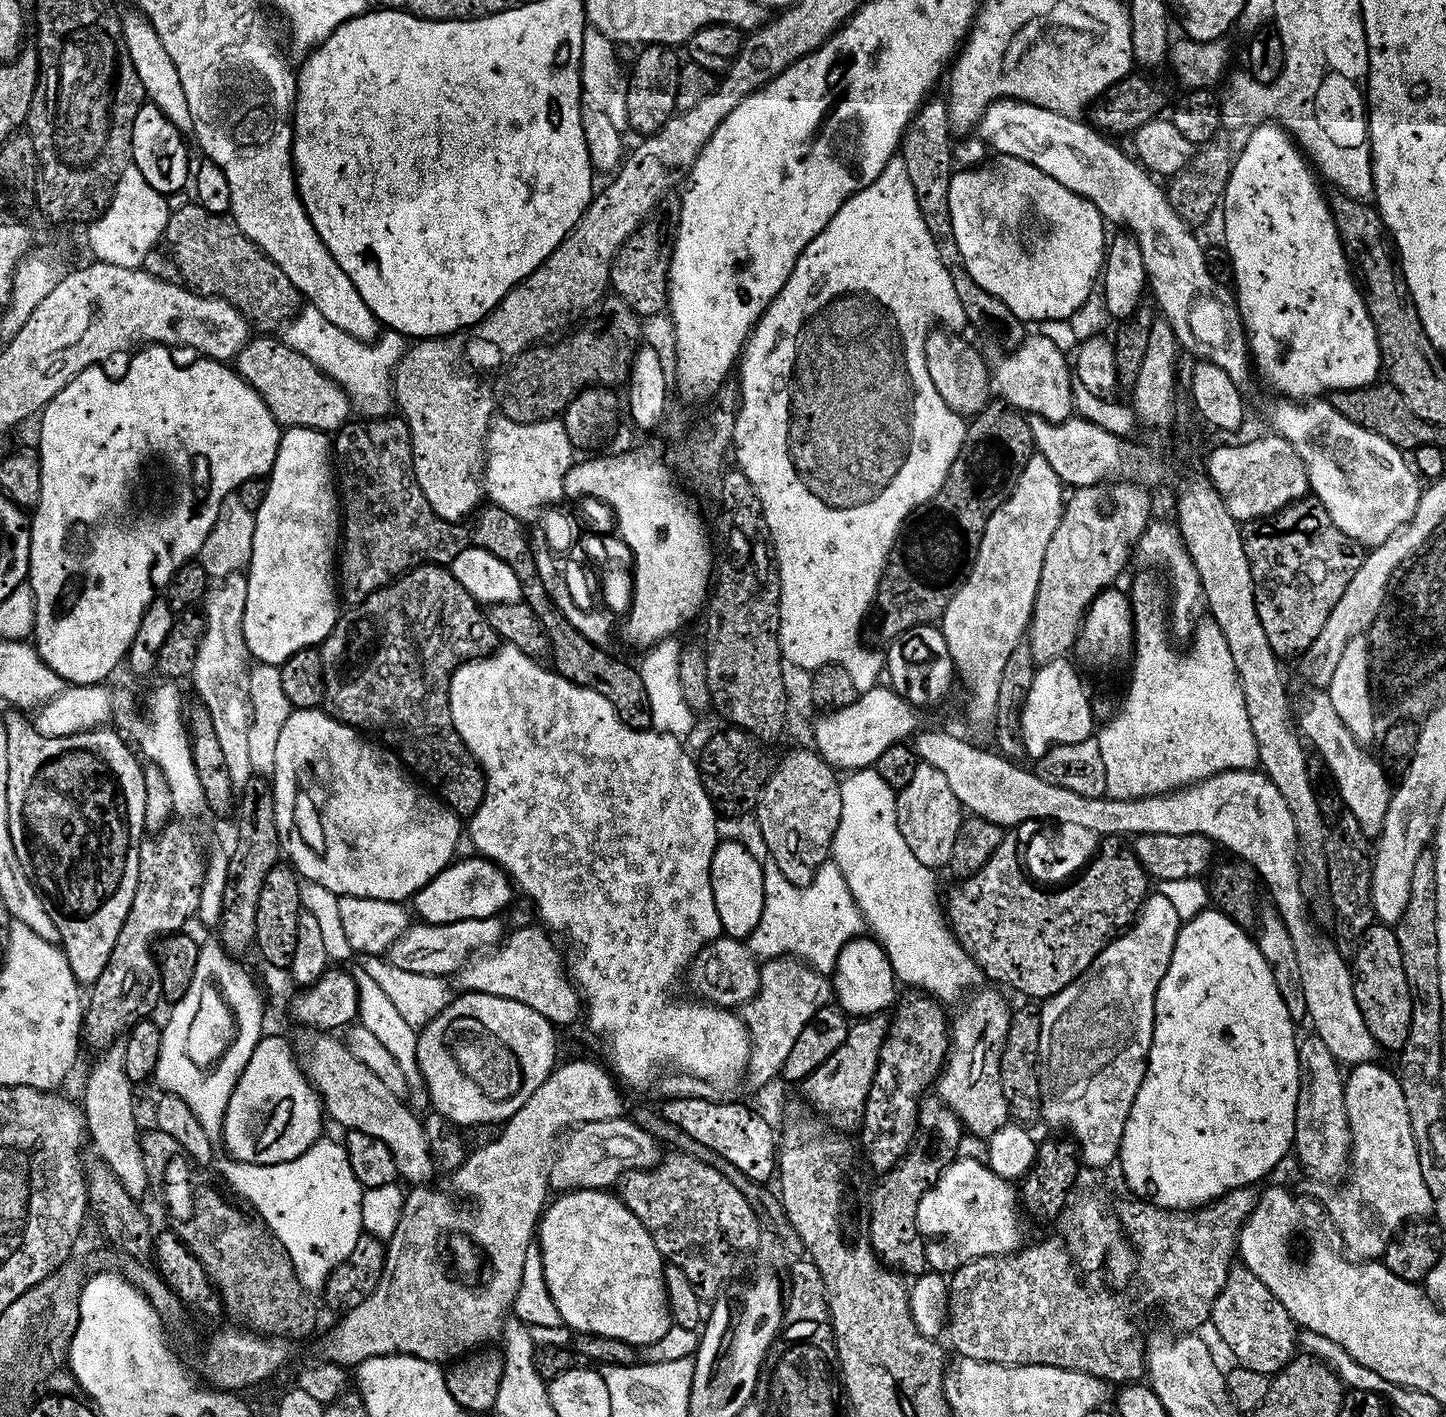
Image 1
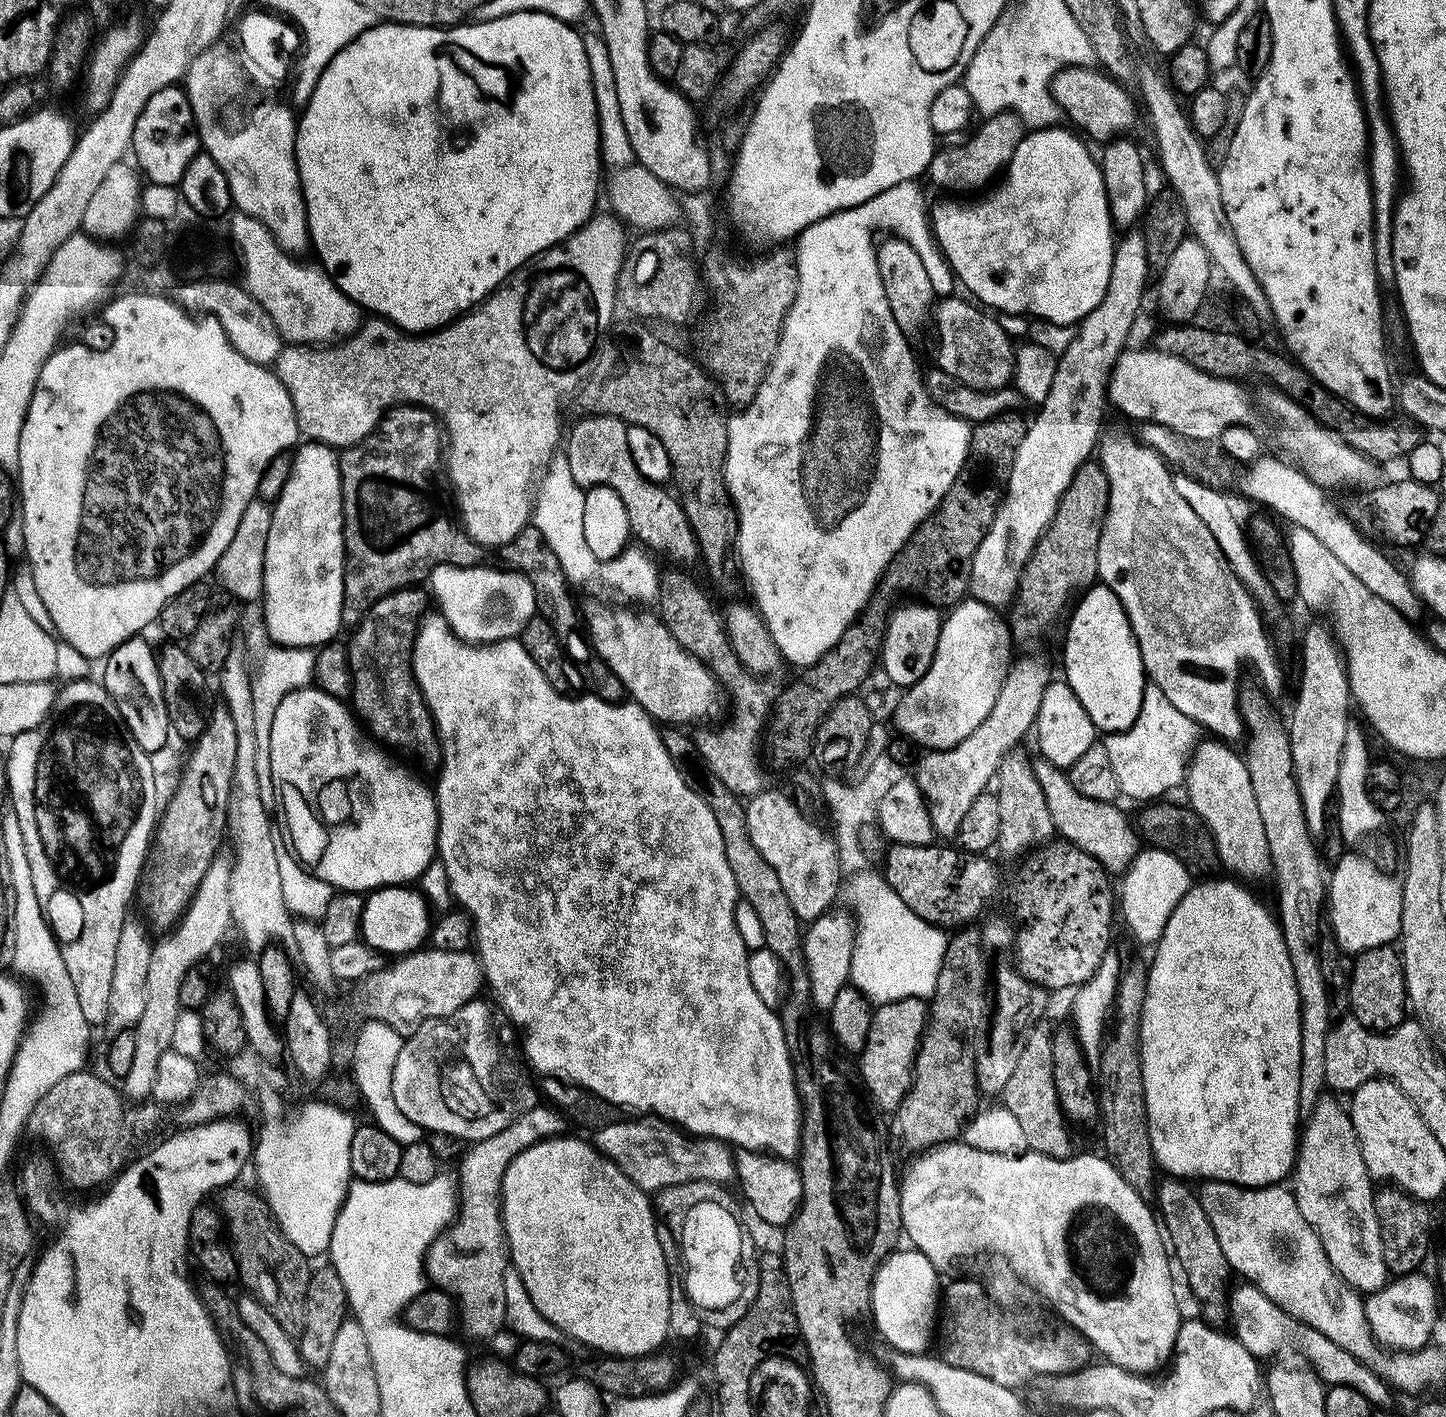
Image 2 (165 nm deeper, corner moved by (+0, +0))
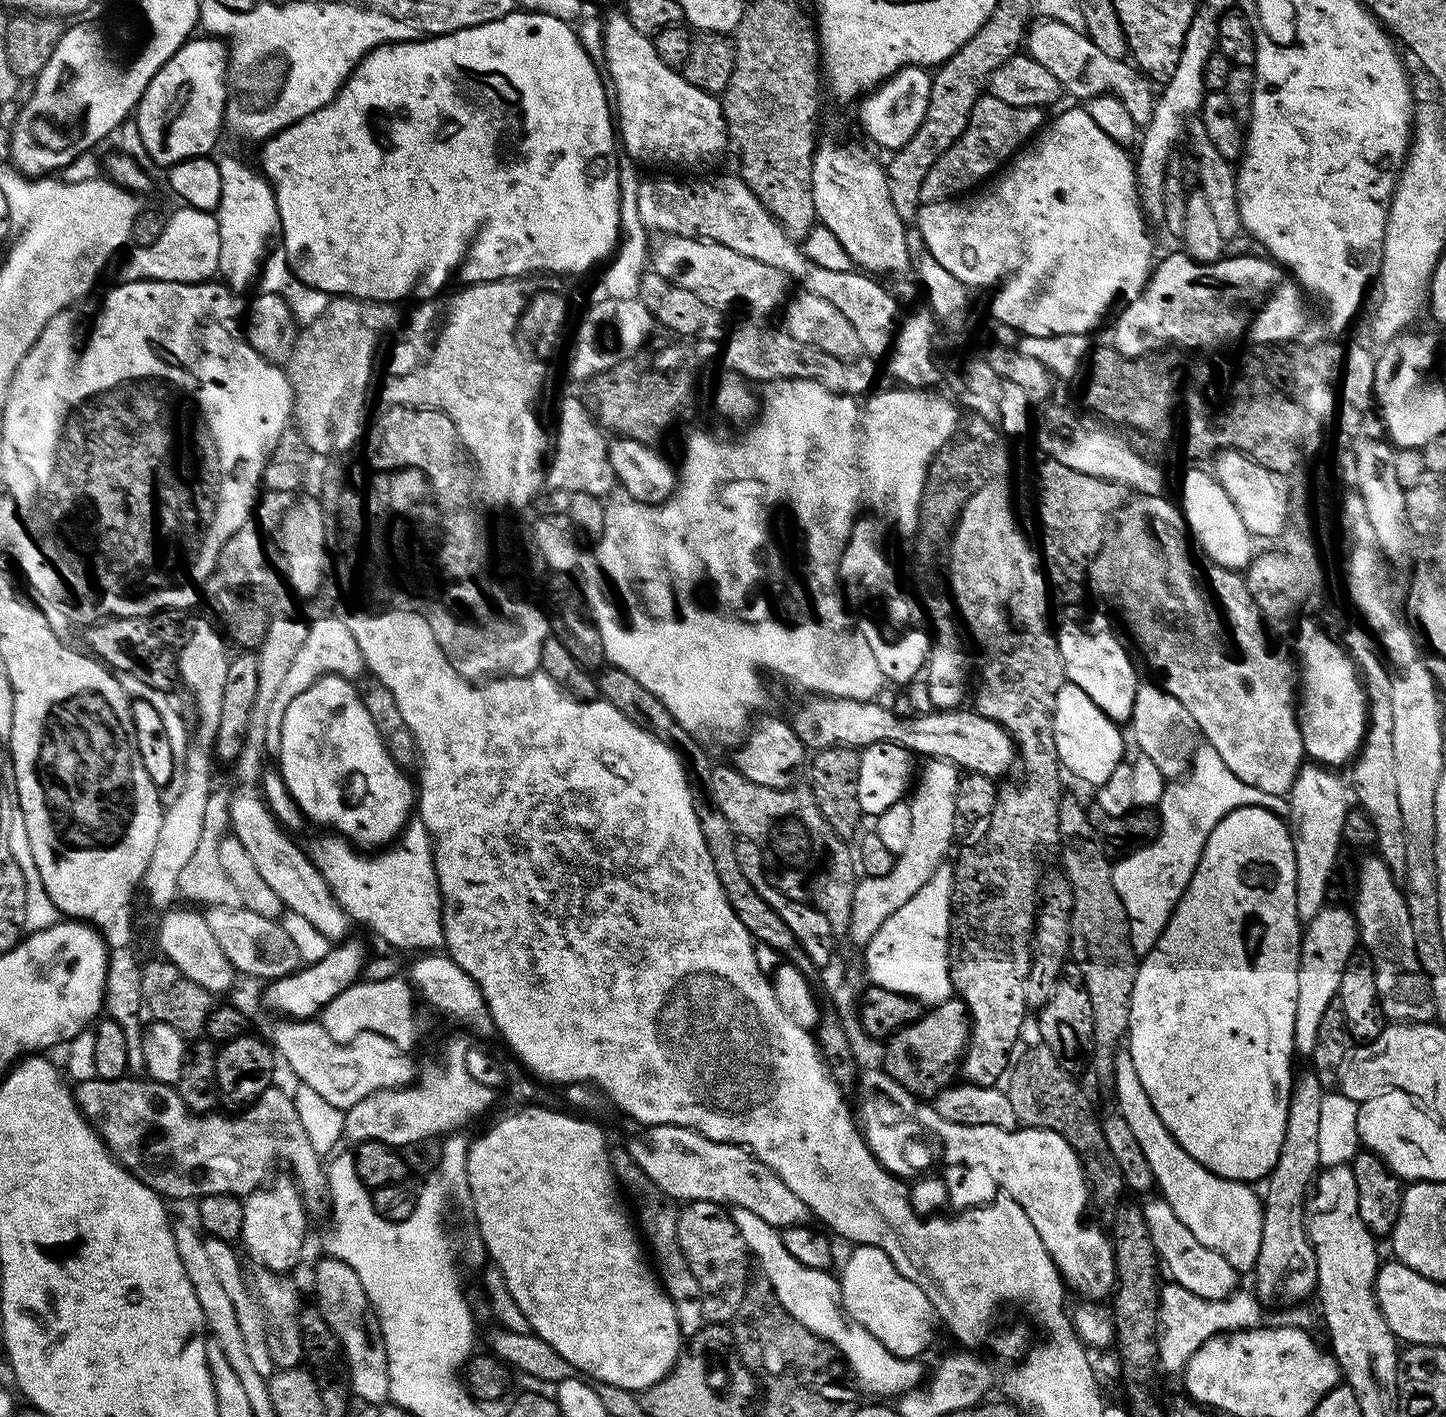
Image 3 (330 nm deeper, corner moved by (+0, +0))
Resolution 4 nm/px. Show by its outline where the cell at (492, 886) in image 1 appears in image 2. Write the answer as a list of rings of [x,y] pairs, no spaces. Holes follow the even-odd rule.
[[[412,886],[378,888],[364,896],[359,939],[376,953],[389,952],[389,957],[399,958],[417,951],[429,939],[428,908],[430,909],[430,904],[417,889],[417,893],[414,889],[415,887]]]

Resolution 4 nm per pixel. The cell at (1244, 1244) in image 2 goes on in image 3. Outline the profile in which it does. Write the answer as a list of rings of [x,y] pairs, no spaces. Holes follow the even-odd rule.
[[[1127,1050],[1116,1053],[1116,1071],[1112,1073],[1111,1091],[1116,1091],[1115,1111],[1124,1119],[1126,1126],[1134,1133],[1142,1154],[1146,1154],[1146,1162],[1150,1162],[1150,1170],[1155,1187],[1160,1188],[1159,1195],[1174,1210],[1178,1222],[1202,1242],[1202,1246],[1210,1246],[1210,1250],[1218,1250],[1226,1262],[1236,1269],[1237,1273],[1251,1273],[1256,1267],[1258,1250],[1262,1246],[1262,1222],[1264,1206],[1258,1192],[1251,1183],[1243,1180],[1227,1180],[1194,1162],[1178,1142],[1166,1130],[1162,1118],[1158,1118],[1158,1110],[1150,1102],[1150,1094],[1142,1090],[1142,1082],[1138,1078],[1138,1070],[1134,1070],[1134,1062]]]

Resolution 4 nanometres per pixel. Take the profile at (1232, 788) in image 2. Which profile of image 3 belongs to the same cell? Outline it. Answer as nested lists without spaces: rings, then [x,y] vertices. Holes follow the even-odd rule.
[[[1143,682],[1135,685],[1132,694],[1132,740],[1136,743],[1136,752],[1150,758],[1154,766],[1166,778],[1179,778],[1189,771],[1193,753],[1198,747],[1198,729],[1190,714],[1170,693],[1164,691],[1155,682]]]

